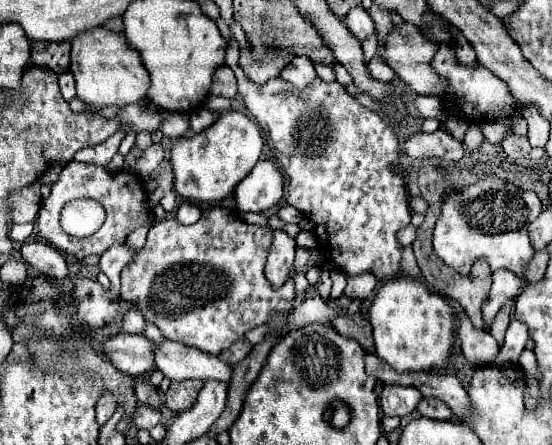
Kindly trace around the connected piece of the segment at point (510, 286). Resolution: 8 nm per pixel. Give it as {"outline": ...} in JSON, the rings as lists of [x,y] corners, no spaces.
{"outline":[[[500,269],[500,271],[494,271],[492,275],[492,289],[490,289],[490,295],[488,295],[488,301],[484,303],[484,321],[486,325],[490,327],[494,315],[500,311],[500,307],[508,301],[514,301],[516,295],[518,295],[518,289],[522,287],[522,277],[518,275],[512,275],[512,271],[506,271],[506,269]]]}

